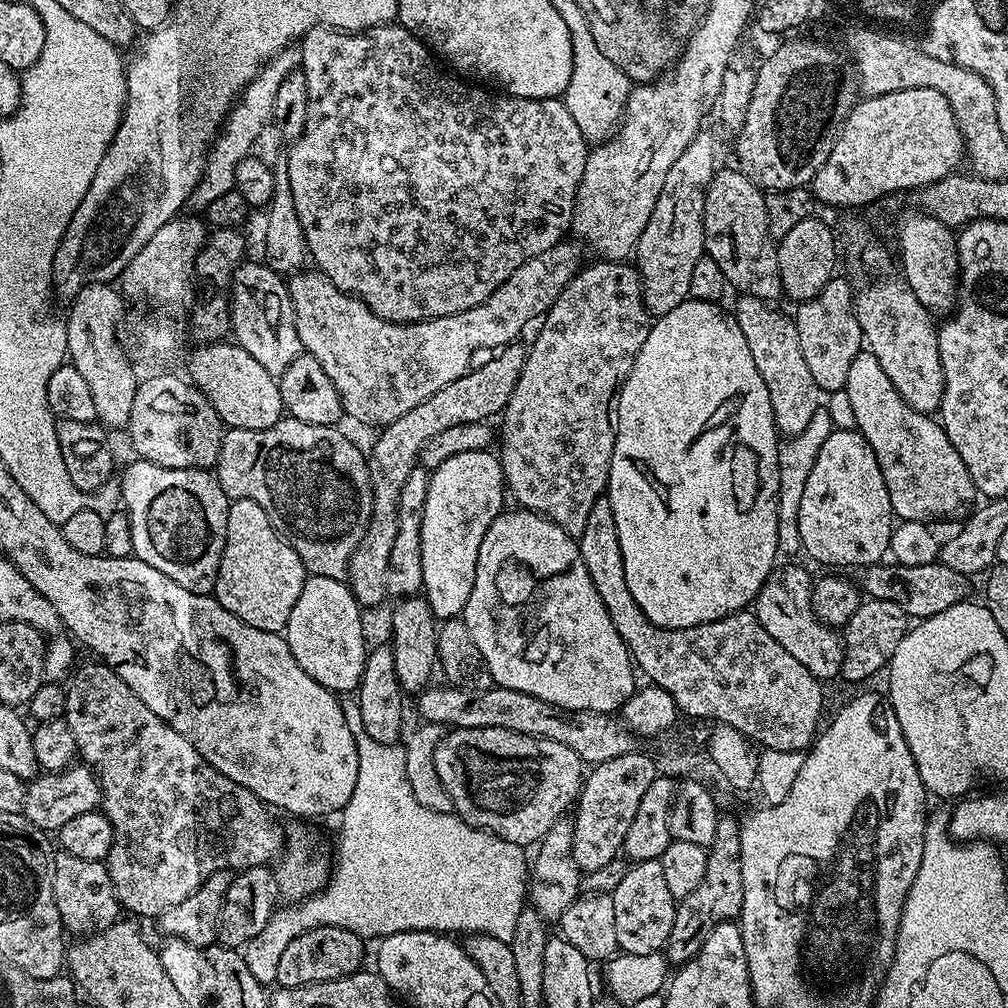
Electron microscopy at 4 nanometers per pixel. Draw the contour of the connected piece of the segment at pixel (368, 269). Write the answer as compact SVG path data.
M398 22L380 24L367 32L342 32L317 26L302 37L298 51L302 70L306 74L308 109L302 134L291 141L289 148L292 149L286 152L290 188L298 221L304 231L307 255L316 263L313 265L319 272L338 286L338 290L360 297L366 306L370 306L370 310L374 310L374 314L378 314L378 318L399 324L458 314L486 302L486 298L490 298L490 294L494 294L494 290L498 290L498 286L502 286L502 282L506 282L506 278L510 278L522 262L550 250L565 239L572 226L576 191L582 182L582 170L586 170L590 144L584 139L582 130L578 130L578 122L574 122L563 99L510 96L484 86L473 86L455 75L447 76L416 33L408 31Z

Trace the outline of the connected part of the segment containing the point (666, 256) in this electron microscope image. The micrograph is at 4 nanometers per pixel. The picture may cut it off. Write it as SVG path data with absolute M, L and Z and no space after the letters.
M702 130L690 142L690 146L682 150L678 162L670 166L666 182L662 182L662 194L654 206L654 214L650 214L650 222L646 222L646 230L642 230L636 243L634 267L640 274L644 304L653 317L665 316L670 310L674 310L674 306L689 299L694 266L706 255L704 195L712 176L718 170L715 142L717 143L711 131Z

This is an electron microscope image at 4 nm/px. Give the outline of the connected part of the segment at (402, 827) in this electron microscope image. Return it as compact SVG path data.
M345 707L344 717L358 746L358 782L354 782L354 794L350 794L350 802L339 817L336 868L334 864L327 884L320 891L302 900L285 903L272 913L262 934L258 934L258 938L243 949L242 955L250 974L254 974L262 985L275 985L278 962L286 946L290 946L298 934L326 926L345 928L362 938L383 938L406 931L443 934L485 932L511 944L514 926L518 926L518 914L526 906L530 864L527 859L524 861L525 849L514 842L506 842L492 832L471 827L451 812L439 813L420 805L407 781L403 747L399 743L383 744L375 740L380 738L364 729L365 717L359 715L355 707Z

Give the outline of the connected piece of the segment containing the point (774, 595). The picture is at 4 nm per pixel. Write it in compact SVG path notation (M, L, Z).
M788 568L785 572L774 570L764 579L764 585L758 590L754 601L754 611L758 622L766 630L766 634L770 634L770 638L774 638L774 642L778 642L778 646L783 648L790 654L794 654L794 658L798 662L802 662L810 670L810 674L817 677L821 682L837 679L840 676L840 663L844 660L844 646L841 637L838 635L837 629L829 628L818 618L818 614L814 614L814 606L812 605L812 581L813 573L808 573L804 568Z

